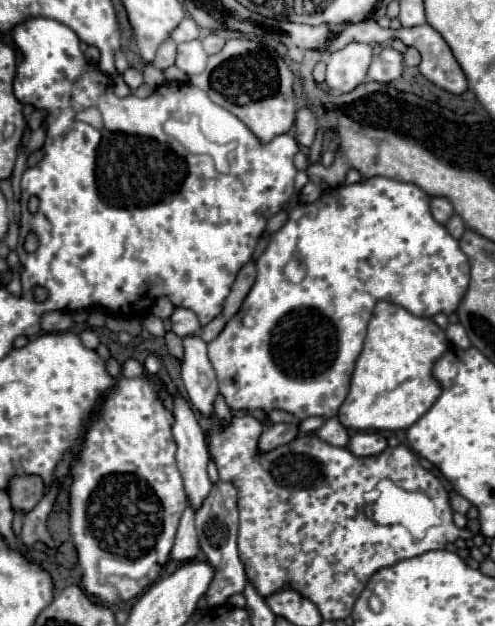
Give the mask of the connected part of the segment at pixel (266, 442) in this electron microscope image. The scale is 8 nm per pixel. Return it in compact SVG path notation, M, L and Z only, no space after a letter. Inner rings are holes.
M283 422L271 424L271 426L263 432L263 436L261 436L261 440L259 440L259 448L261 448L263 452L269 452L269 450L273 450L273 448L277 448L277 446L289 444L297 434L299 434L299 422L293 422L293 424L283 424Z

